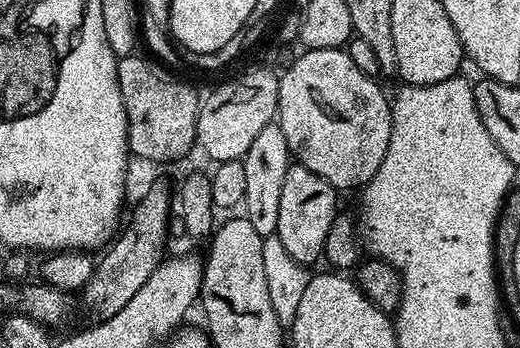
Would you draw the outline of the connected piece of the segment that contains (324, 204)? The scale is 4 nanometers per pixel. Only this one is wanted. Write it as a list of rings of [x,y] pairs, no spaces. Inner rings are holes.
[[[293,162],[285,170],[284,180],[279,184],[280,198],[274,212],[274,234],[281,239],[294,261],[312,265],[320,254],[325,254],[332,223],[338,218],[338,192],[325,179],[318,177],[318,173],[310,173],[310,169],[298,162]]]

